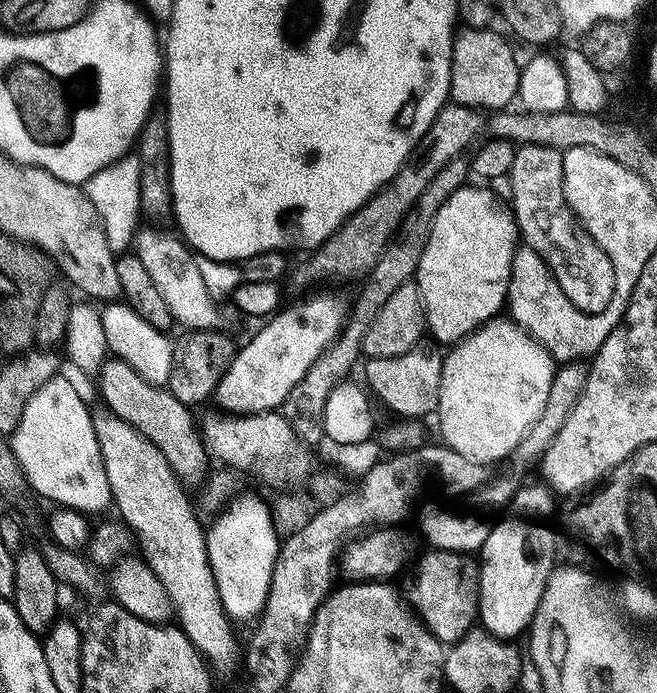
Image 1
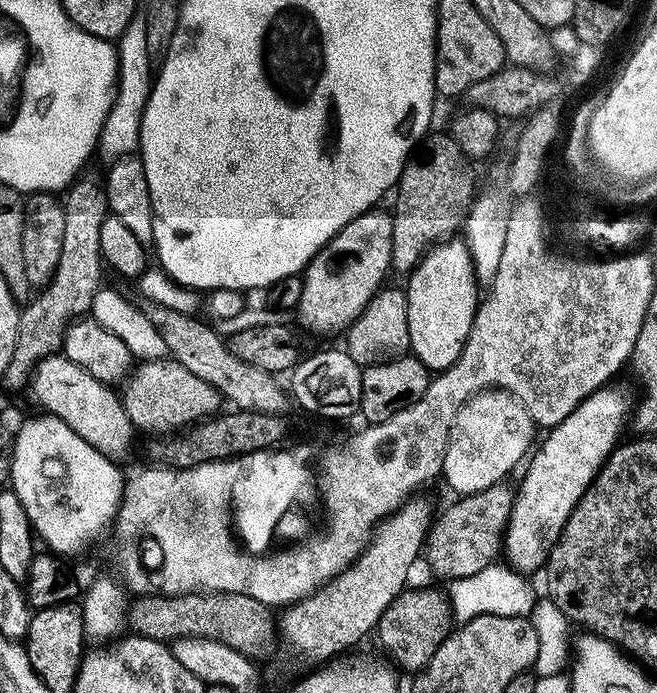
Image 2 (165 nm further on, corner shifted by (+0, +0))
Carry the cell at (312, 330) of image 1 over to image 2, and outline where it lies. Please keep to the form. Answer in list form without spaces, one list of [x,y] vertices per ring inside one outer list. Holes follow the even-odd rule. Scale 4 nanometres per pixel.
[[[373,210],[354,218],[313,258],[302,273],[304,285],[298,307],[301,329],[343,333],[366,310],[392,268],[394,226],[389,213]]]

